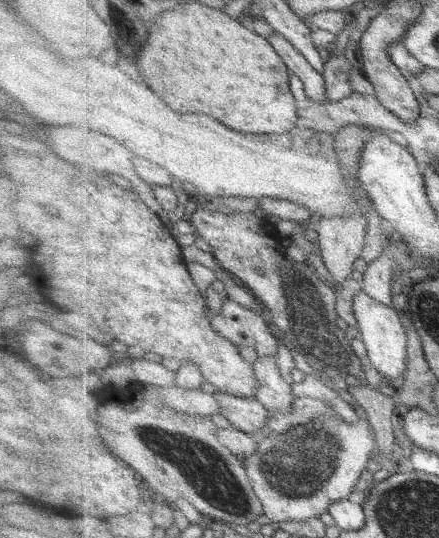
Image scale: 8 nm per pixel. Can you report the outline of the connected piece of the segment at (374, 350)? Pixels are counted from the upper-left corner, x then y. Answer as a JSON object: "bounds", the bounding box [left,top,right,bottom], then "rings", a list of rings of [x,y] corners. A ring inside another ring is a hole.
{"bounds":[353,290,410,380],"rings":[[[361,290],[353,301],[353,311],[358,320],[358,328],[362,333],[362,340],[366,345],[368,357],[373,368],[383,377],[391,380],[402,379],[408,371],[408,346],[410,338],[403,325],[401,313],[397,309],[387,306],[385,303],[373,299],[367,292]]]}

